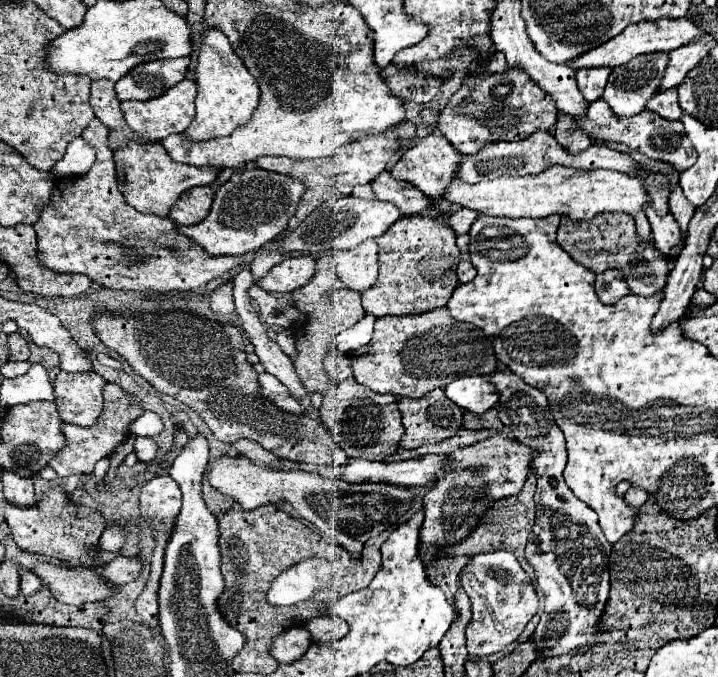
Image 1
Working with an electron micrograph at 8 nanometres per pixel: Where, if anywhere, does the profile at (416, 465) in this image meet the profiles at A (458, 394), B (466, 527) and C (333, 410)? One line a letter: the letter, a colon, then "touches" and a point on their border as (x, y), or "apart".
A: apart
B: touches (438, 471)
C: touches (368, 459)

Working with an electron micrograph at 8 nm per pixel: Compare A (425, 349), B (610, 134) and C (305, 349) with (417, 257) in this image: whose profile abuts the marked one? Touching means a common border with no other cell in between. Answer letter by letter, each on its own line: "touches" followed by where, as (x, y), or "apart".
A: touches (410, 315)
B: apart
C: touches (361, 303)

